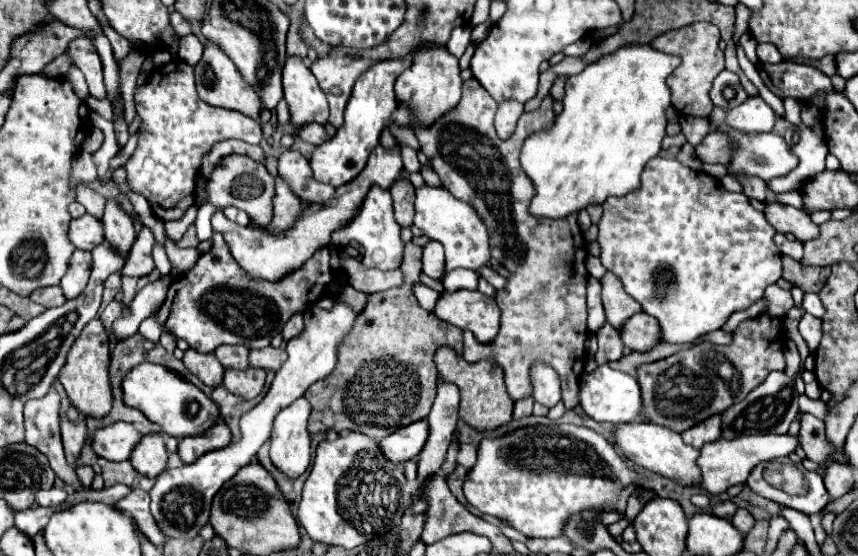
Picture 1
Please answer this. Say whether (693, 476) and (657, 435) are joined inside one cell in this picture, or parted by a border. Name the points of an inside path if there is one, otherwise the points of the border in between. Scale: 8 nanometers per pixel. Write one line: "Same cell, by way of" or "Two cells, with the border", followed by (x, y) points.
Same cell, by way of (663, 459)

